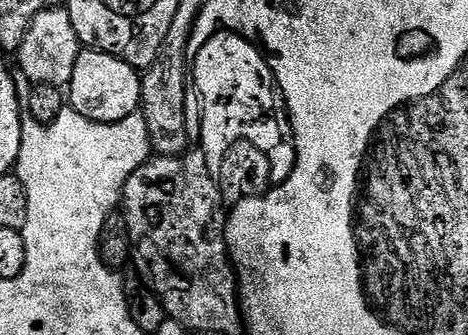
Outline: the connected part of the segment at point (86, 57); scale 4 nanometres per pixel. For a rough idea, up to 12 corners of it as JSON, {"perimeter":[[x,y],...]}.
{"perimeter":[[84,49],[69,106],[88,122],[115,123],[139,110],[141,74]]}

